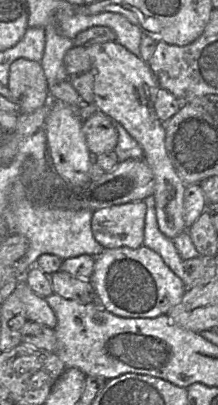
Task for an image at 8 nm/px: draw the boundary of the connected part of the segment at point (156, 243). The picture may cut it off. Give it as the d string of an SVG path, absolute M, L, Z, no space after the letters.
M148 196L144 202L146 204L146 215L143 246L158 253L171 271L183 281L185 286L187 288L191 287L192 277L185 271L184 261L178 254L172 240L164 236L158 228L154 196Z

